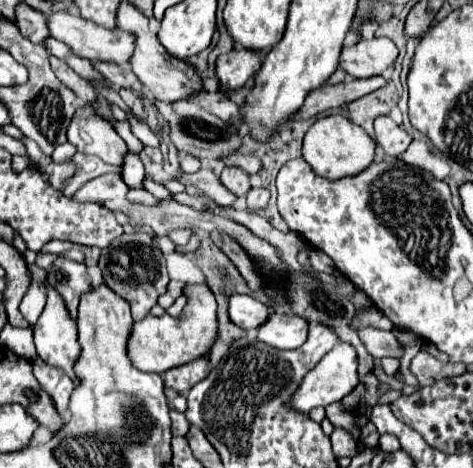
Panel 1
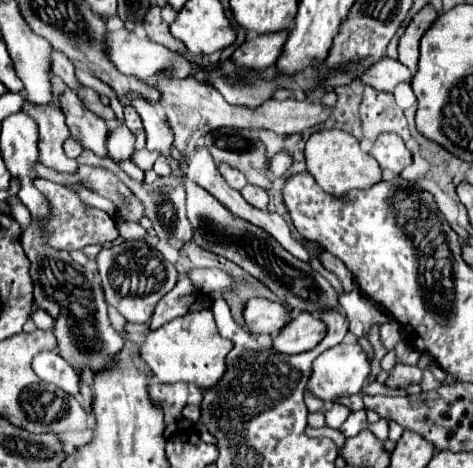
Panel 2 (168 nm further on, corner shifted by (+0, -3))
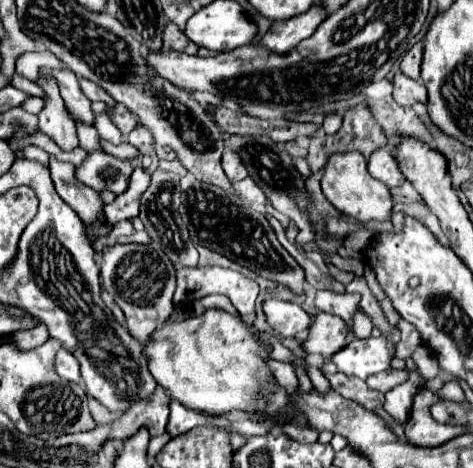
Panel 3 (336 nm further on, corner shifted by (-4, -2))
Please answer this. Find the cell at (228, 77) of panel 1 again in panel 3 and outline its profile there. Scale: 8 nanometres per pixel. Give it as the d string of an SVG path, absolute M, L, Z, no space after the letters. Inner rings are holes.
M314 4L308 12L298 14L288 22L274 22L270 30L260 38L260 46L268 46L272 54L286 54L298 42L308 38L324 18L326 18L326 12L318 4Z

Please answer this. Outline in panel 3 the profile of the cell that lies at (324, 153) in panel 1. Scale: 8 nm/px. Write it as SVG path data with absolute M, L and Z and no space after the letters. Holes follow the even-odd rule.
M358 150L334 152L328 156L324 164L324 174L322 174L322 192L338 212L354 216L360 222L372 220L372 218L374 220L390 218L390 210L392 210L390 190L384 186L384 182L368 174L368 158Z

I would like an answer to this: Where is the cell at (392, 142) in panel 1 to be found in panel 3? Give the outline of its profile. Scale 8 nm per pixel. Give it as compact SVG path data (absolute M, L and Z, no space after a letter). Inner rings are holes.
M392 142L372 152L368 160L368 170L374 178L382 180L388 188L402 186L406 182L404 174L400 174L400 166L396 166L396 146L392 146Z

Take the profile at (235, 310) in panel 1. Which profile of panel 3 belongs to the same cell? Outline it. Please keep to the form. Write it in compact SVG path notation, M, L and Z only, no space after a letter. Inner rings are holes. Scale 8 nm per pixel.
M266 300L264 302L264 314L268 326L286 338L296 336L298 332L306 330L310 326L310 316L292 302L282 302L282 300Z

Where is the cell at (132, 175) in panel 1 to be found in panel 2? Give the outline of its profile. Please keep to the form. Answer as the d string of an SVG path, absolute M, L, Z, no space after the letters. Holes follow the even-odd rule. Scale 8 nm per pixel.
M118 123L110 129L106 145L108 145L108 155L114 161L130 159L134 153L134 135L122 123Z

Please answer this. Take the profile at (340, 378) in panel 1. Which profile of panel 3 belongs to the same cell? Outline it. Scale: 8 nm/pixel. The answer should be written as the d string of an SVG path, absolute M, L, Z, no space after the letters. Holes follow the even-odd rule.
M370 336L366 340L352 340L342 350L338 350L330 360L342 374L366 380L372 374L388 370L392 356L394 346L390 342L386 342L382 336Z

